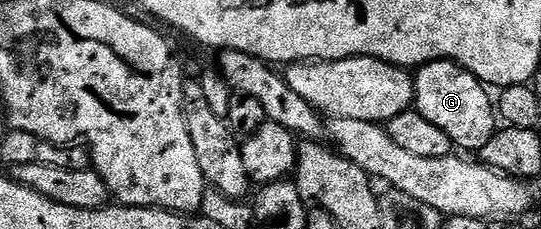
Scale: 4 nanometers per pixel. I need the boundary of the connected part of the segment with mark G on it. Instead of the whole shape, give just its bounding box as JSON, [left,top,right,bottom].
[414,59,496,153]

